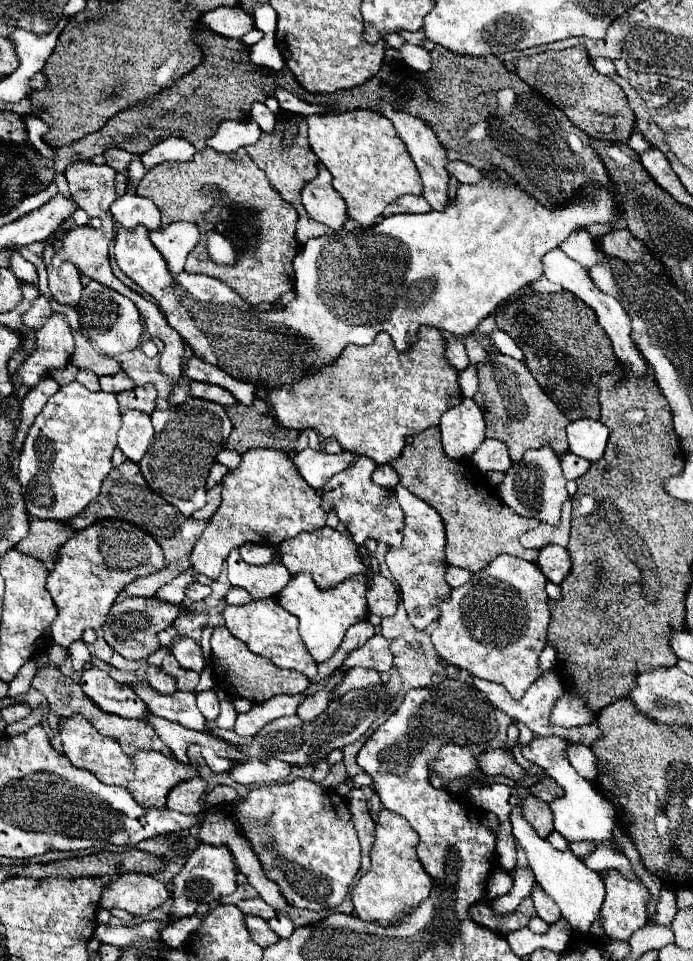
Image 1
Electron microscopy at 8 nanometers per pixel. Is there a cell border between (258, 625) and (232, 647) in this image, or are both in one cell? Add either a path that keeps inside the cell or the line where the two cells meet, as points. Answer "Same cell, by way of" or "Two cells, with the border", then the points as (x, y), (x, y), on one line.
Two cells, with the border (225, 626), (238, 640), (247, 644), (247, 647), (254, 654), (266, 657), (271, 663), (276, 664), (280, 668), (291, 670)

